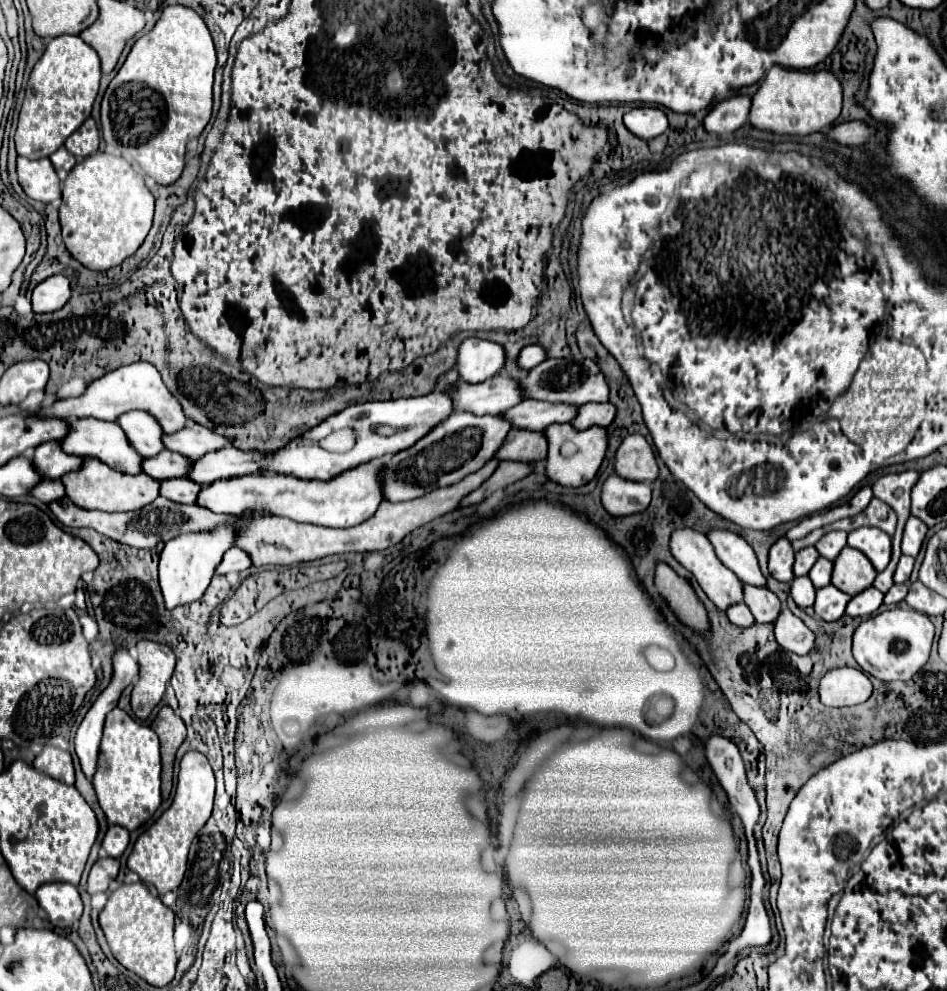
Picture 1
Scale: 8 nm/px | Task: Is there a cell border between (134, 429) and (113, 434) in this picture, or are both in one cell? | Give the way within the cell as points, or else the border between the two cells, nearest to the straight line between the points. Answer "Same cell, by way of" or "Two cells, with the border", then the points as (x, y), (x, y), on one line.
Two cells, with the border (116, 421), (119, 427), (123, 428), (131, 447), (134, 447), (135, 451), (138, 451), (139, 455), (142, 455), (144, 458)

